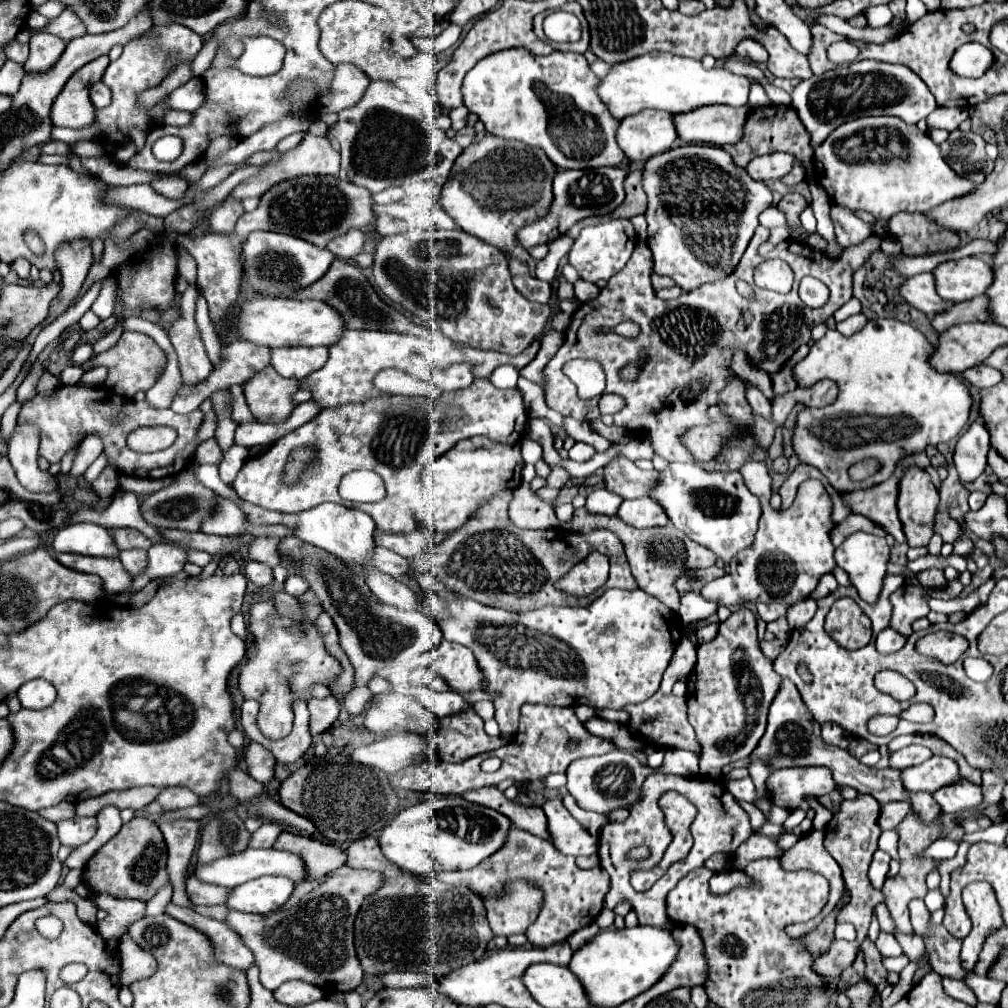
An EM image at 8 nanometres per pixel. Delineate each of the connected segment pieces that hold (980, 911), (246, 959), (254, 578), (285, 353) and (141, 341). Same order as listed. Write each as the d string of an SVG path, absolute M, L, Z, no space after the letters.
M984 881L970 883L962 897L972 919L972 931L968 937L964 937L960 959L964 969L974 969L984 939L1002 927L1002 915L994 897L994 889Z
M174 903L166 905L166 915L208 935L208 939L214 945L214 953L218 955L218 961L222 961L224 965L244 969L244 971L252 965L254 955L250 953L250 949L246 949L246 945L242 943L238 933L234 933L234 929L230 929L230 925L210 919L210 917L204 917L204 915L196 913L194 909L178 907Z
M246 561L244 563L244 575L246 575L248 581L252 581L258 587L270 585L274 581L272 567L266 565L266 563L260 563L260 561Z
M278 347L270 351L270 363L282 377L304 379L324 367L328 349L324 347Z
M124 331L114 347L94 357L94 365L108 367L108 377L106 377L108 389L112 389L116 395L122 397L134 397L138 391L148 391L156 383L156 379L164 371L166 357L162 349L148 335L136 331Z

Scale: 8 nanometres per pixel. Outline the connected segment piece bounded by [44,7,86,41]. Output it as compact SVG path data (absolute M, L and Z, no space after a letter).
M66 7L66 9L60 13L60 17L56 17L50 25L44 27L44 31L52 33L52 35L58 35L58 37L62 37L64 41L70 41L70 39L74 39L74 37L84 35L84 33L86 33L86 25L82 23L82 19L80 19L70 7Z

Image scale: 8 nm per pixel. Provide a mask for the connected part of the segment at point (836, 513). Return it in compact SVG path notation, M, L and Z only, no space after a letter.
M826 483L824 485L826 487L826 491L830 493L830 497L832 497L832 519L838 523L838 521L842 521L842 519L846 519L848 515L850 515L850 509L846 509L846 503L840 499L840 495Z

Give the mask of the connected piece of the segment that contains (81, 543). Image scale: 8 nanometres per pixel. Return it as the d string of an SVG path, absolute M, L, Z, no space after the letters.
M92 523L66 525L56 531L50 551L56 553L76 553L76 555L96 555L96 557L118 557L108 531Z

